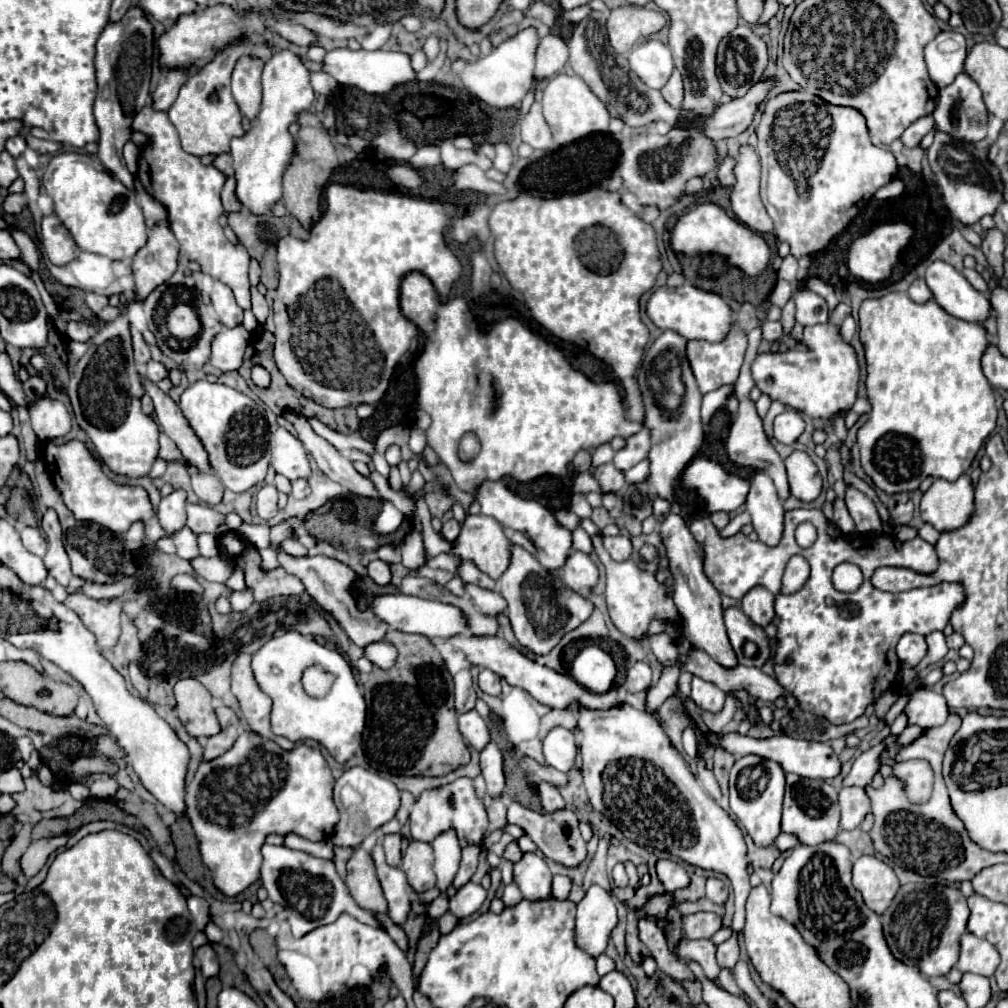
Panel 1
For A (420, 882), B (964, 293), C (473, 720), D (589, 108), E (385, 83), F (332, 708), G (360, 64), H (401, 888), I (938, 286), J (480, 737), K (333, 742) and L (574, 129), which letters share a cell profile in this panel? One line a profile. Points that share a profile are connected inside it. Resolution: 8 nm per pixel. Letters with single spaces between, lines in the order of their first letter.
A
B I
C J
D L
E G
F K
H

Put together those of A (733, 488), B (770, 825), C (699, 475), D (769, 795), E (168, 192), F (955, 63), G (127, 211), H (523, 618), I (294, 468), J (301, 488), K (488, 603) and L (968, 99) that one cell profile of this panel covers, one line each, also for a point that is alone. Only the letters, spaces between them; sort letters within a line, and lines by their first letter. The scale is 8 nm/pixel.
A C
B D
E
F
G
H
I
J
K
L

